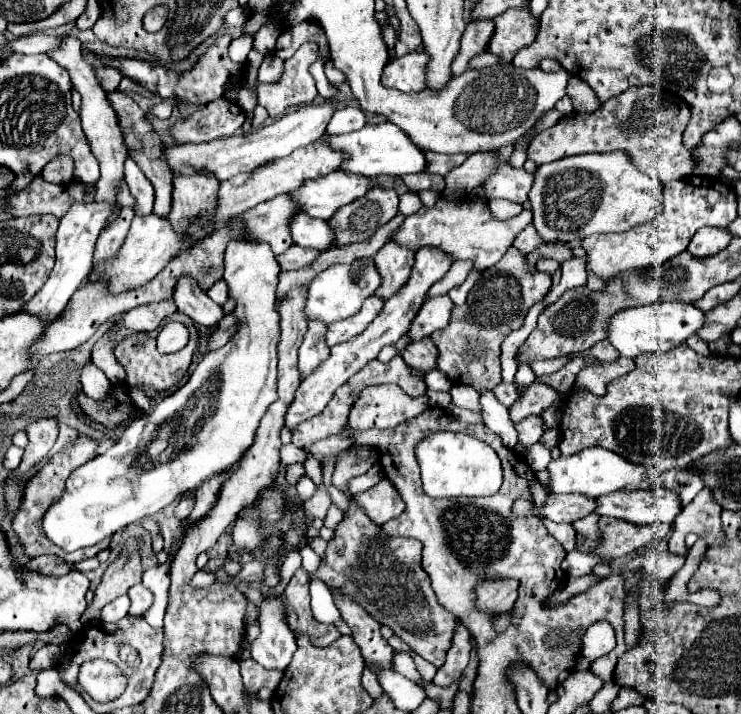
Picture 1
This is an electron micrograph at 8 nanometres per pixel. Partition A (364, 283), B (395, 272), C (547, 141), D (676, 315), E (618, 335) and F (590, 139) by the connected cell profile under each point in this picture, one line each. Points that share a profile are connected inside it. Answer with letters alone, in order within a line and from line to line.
A
B
C F
D E

